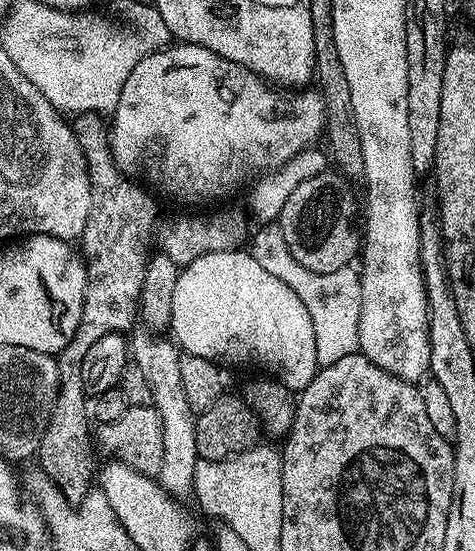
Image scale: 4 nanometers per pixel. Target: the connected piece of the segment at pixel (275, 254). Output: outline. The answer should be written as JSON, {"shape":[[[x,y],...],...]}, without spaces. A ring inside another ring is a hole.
{"shape":[[[262,224],[257,227],[254,239],[248,245],[248,253],[264,268],[272,272],[276,280],[282,280],[300,298],[312,322],[312,332],[316,334],[316,360],[319,367],[336,364],[344,356],[358,350],[358,316],[360,314],[360,274],[353,265],[340,268],[336,272],[317,274],[295,260],[284,244],[284,236],[276,224]]]}

